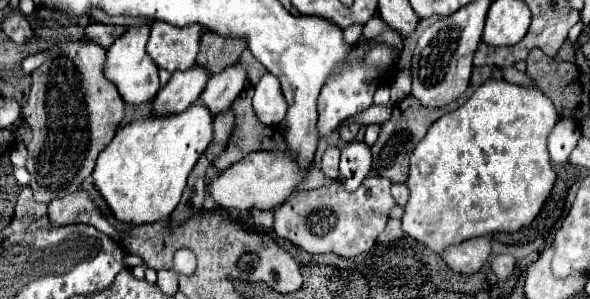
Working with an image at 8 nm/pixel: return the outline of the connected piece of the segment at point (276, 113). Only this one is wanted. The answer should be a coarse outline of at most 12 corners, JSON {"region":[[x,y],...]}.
{"region":[[269,72],[255,86],[253,106],[271,126],[285,118],[281,82]]}

